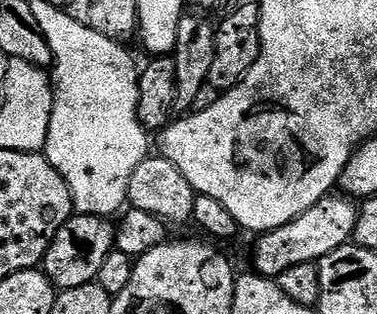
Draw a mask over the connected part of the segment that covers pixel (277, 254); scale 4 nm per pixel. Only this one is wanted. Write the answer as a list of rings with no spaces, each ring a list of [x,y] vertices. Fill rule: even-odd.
[[[332,193],[327,198],[317,201],[313,209],[301,213],[289,225],[281,225],[272,231],[262,232],[255,243],[254,270],[262,276],[277,277],[285,273],[285,269],[293,269],[293,265],[302,263],[318,264],[333,249],[348,246],[354,236],[359,207],[350,198],[339,193]]]

